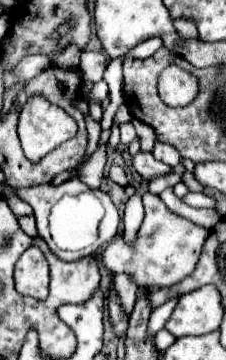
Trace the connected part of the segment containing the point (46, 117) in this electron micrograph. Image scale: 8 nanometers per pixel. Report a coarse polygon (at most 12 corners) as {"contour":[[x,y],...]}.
{"contour":[[31,97],[19,113],[25,155],[39,161],[75,137],[61,107]]}

